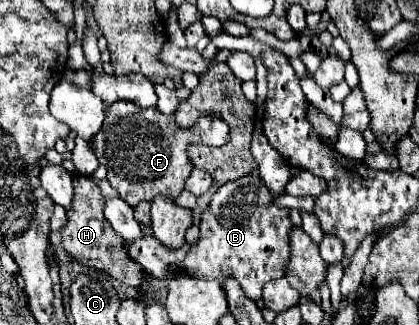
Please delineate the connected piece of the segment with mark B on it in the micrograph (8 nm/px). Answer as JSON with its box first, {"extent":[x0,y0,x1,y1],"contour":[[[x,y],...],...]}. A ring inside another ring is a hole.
{"extent":[126,173,294,301],"contour":[[[252,173],[216,189],[208,209],[201,215],[198,243],[170,251],[154,237],[144,237],[126,241],[126,253],[132,261],[140,263],[148,275],[158,279],[178,271],[188,271],[196,279],[224,281],[234,277],[240,281],[244,293],[258,301],[262,297],[262,287],[268,281],[284,277],[290,261],[290,231],[294,225],[288,213],[290,209],[278,207],[264,181]]]}

